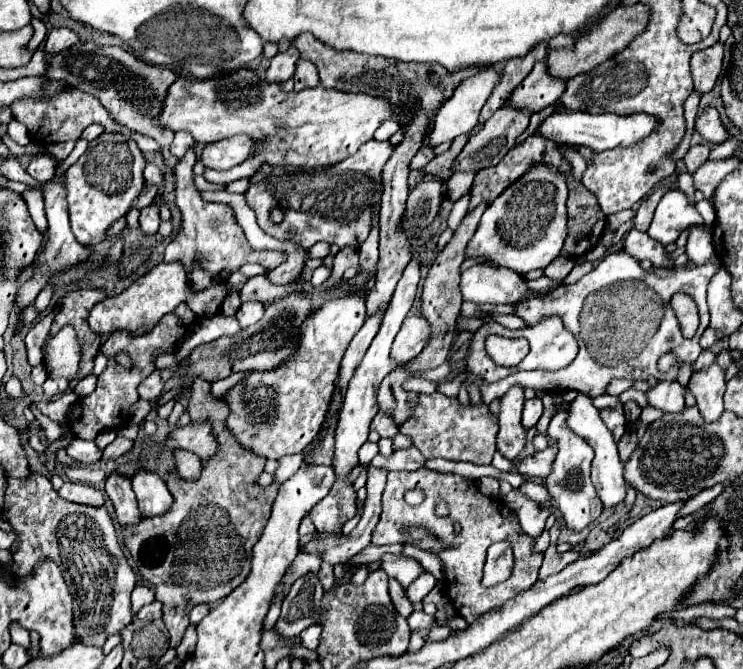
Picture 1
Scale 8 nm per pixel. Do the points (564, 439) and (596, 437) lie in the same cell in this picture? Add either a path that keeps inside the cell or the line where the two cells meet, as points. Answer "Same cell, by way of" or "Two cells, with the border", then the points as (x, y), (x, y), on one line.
Two cells, with the border (567, 413), (567, 423), (568, 426), (571, 426), (573, 433), (576, 433), (580, 438), (584, 438), (594, 449), (595, 456), (591, 465), (591, 477)

